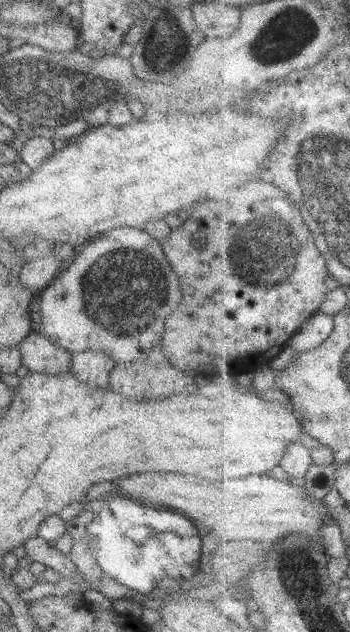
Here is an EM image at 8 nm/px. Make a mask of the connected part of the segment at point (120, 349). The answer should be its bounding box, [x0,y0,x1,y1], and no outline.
[39,226,181,362]

